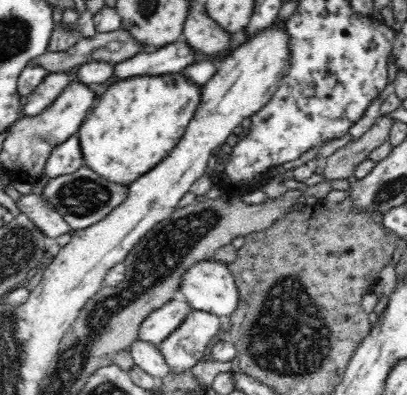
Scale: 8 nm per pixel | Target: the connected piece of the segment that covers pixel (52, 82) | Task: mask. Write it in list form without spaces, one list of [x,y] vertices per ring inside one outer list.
[[[67,72],[48,73],[34,92],[27,96],[28,101],[21,110],[23,116],[38,116],[73,82]]]

